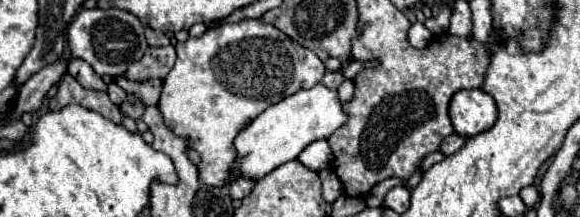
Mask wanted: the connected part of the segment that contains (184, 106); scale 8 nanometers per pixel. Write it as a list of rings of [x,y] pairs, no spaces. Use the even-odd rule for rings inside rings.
[[[245,19],[241,23],[211,23],[209,31],[199,39],[187,39],[175,45],[177,61],[175,67],[163,81],[159,109],[165,125],[175,133],[191,141],[191,147],[201,155],[199,179],[207,185],[223,187],[233,165],[233,139],[247,127],[261,111],[271,105],[271,99],[259,95],[277,95],[277,101],[293,95],[297,89],[311,89],[325,73],[323,61],[311,51],[289,39],[273,25],[263,25],[261,19]]]

